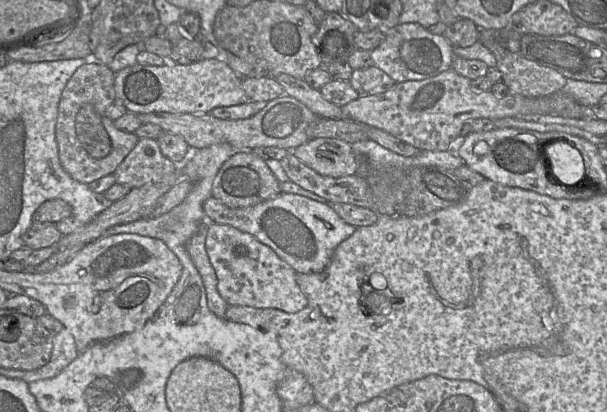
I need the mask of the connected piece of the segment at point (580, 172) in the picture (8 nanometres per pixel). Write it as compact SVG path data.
M555 141L547 147L547 155L557 179L566 185L581 185L586 178L581 152L564 141Z

